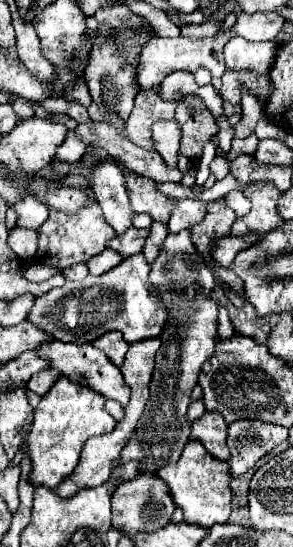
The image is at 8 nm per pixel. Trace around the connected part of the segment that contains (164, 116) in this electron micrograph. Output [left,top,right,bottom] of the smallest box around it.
[127,86,177,150]

